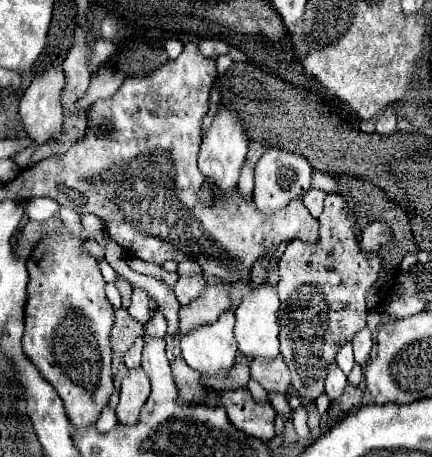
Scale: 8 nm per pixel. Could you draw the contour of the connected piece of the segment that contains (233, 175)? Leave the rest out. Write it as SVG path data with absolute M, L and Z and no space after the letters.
M219 107L209 131L203 137L199 151L199 169L205 175L205 181L211 183L211 187L219 189L225 197L229 197L237 189L239 171L245 163L245 155L247 155L247 137L243 137L243 125L239 125L239 117Z

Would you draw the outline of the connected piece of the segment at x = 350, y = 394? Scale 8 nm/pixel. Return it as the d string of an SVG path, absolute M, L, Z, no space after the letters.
M347 385L343 397L339 397L339 401L333 401L333 403L331 403L329 413L331 413L333 417L343 417L343 415L347 415L349 411L359 409L361 405L363 405L363 391L361 391L359 387L355 387L355 385Z

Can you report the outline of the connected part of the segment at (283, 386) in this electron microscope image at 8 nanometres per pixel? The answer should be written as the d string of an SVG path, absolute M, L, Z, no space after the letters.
M281 355L275 361L253 359L249 363L249 369L251 369L251 379L255 379L267 393L283 393L283 395L287 393L291 385L291 375Z

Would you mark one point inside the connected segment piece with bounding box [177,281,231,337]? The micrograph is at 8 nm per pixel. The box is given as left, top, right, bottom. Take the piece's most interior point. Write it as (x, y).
(215, 300)

